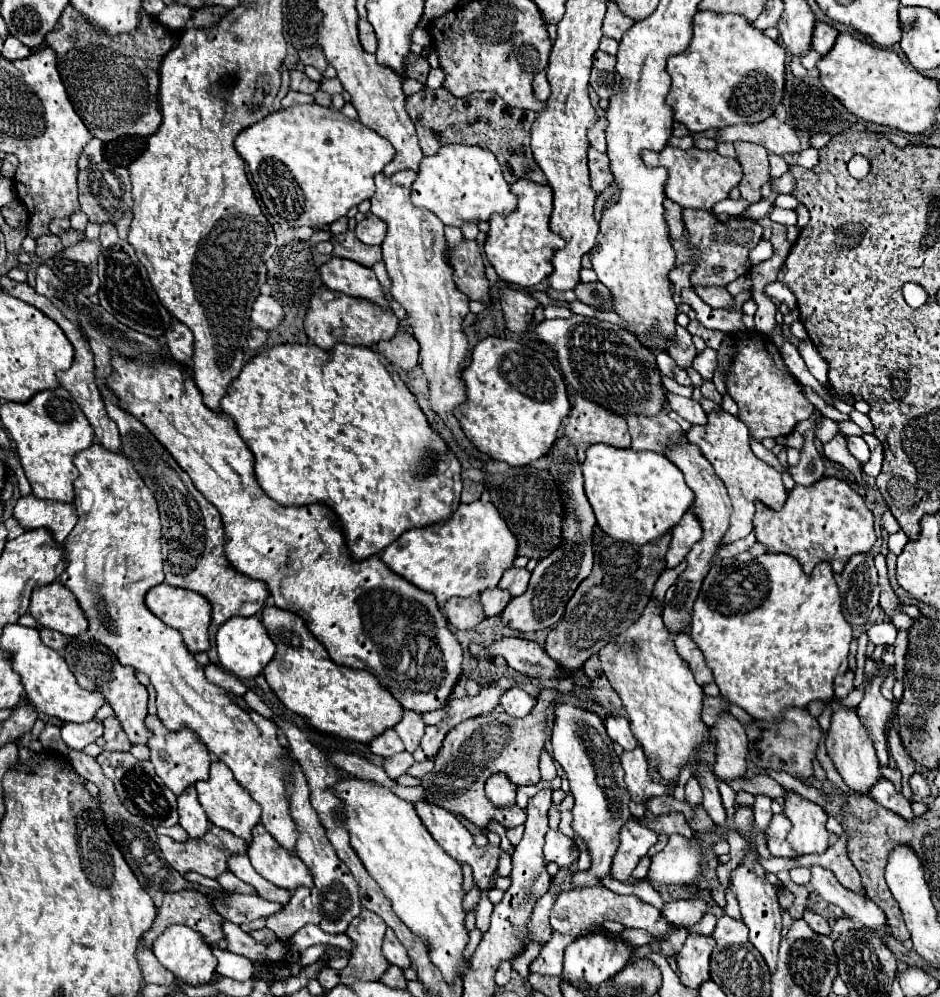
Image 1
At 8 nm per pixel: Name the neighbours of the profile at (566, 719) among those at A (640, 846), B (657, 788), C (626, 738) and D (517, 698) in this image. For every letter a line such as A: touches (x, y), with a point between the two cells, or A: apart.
A: touches (618, 846)
B: touches (624, 778)
C: touches (606, 731)
D: apart

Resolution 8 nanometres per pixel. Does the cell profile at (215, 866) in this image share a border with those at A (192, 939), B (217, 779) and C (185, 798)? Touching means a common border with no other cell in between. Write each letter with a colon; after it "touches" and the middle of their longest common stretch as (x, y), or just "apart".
A: apart
B: touches (231, 832)
C: touches (200, 836)

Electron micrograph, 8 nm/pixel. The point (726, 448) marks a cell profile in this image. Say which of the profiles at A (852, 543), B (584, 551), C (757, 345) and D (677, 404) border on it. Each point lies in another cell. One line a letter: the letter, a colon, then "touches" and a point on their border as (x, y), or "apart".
A: touches (767, 506)
B: apart
C: touches (745, 424)
D: touches (702, 424)

